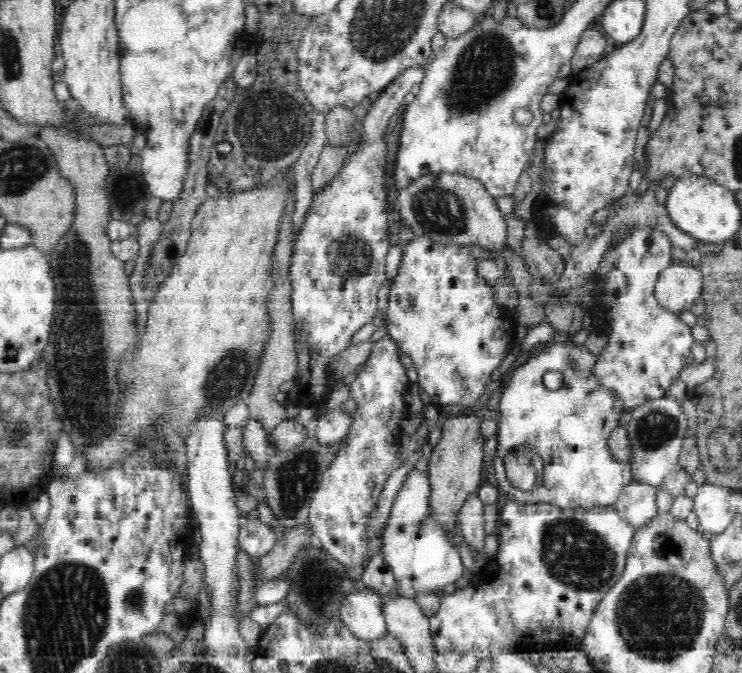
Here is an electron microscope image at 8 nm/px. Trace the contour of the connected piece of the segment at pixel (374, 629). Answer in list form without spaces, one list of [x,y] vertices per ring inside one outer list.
[[[354,589],[345,594],[339,606],[339,616],[354,636],[362,640],[376,640],[386,636],[389,629],[382,605],[378,592]]]

